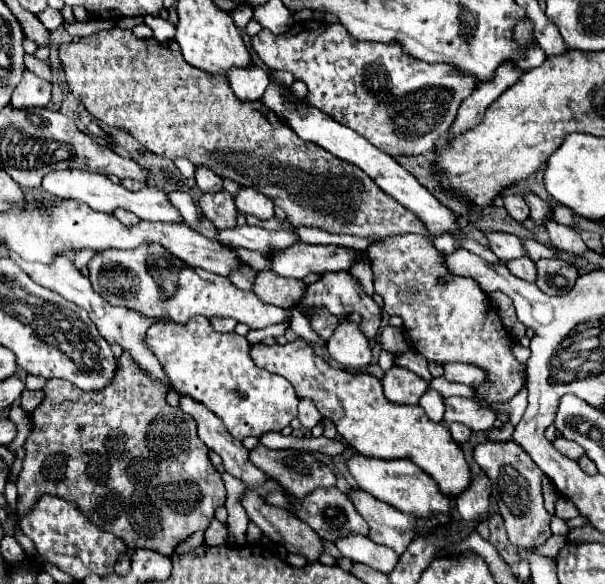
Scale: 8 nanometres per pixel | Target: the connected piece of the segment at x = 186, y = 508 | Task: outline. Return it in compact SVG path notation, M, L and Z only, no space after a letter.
M124 351L116 361L118 361L118 367L116 367L116 373L114 373L112 381L106 387L96 389L96 391L82 391L82 389L78 389L76 385L72 385L70 381L64 381L64 379L50 379L46 383L46 387L44 387L46 397L32 411L34 431L30 433L30 437L24 443L26 457L24 457L22 473L20 473L20 479L18 479L18 505L16 505L16 515L18 517L28 515L30 509L34 509L36 501L42 495L56 495L56 497L62 497L62 499L70 501L72 505L76 505L80 509L80 513L84 513L102 531L110 531L116 537L120 537L126 543L128 549L152 549L152 551L158 551L158 553L164 553L164 555L172 555L174 553L174 547L182 539L186 539L188 535L192 535L196 531L208 529L210 521L214 519L216 507L222 507L224 501L226 501L226 489L224 489L224 483L222 483L220 473L210 463L210 457L208 457L210 449L198 439L196 421L192 421L192 417L188 417L182 409L170 407L166 403L168 387L160 379L150 377L144 369L140 369L138 363L132 361L132 357L130 357L128 351Z

